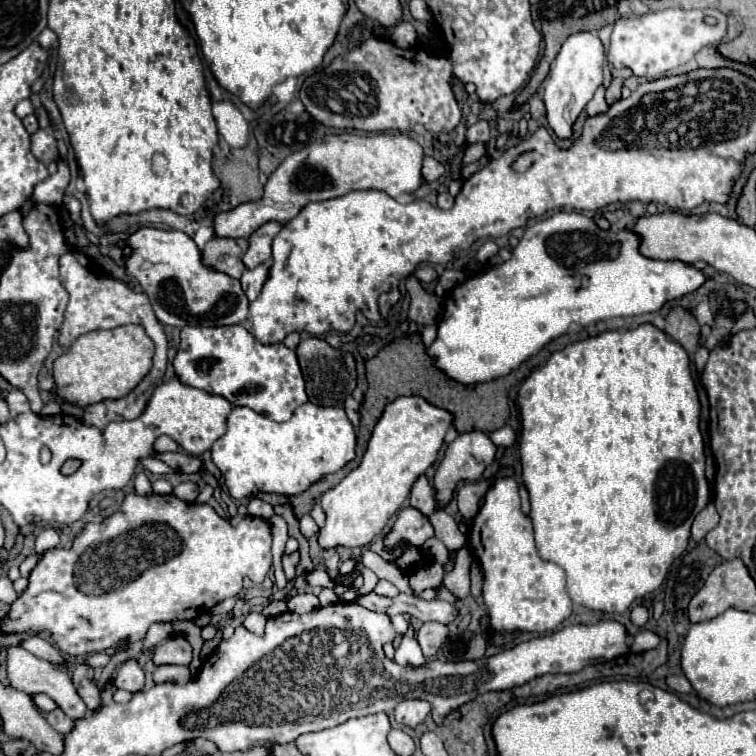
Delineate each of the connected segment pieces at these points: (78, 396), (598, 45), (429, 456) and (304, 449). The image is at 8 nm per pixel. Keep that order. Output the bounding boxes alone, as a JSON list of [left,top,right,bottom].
[[54,324,154,408],[544,32,604,138],[318,396,452,546],[212,404,356,500]]

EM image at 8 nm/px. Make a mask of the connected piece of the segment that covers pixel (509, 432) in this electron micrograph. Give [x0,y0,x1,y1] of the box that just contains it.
[490,424,516,446]

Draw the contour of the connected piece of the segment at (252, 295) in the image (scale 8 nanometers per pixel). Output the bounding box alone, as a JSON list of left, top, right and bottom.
[240,264,270,302]

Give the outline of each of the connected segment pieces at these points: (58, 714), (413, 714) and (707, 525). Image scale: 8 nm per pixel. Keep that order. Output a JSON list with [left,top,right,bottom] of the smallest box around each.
[[46,708,74,734],[394,700,430,728],[692,502,718,542]]

